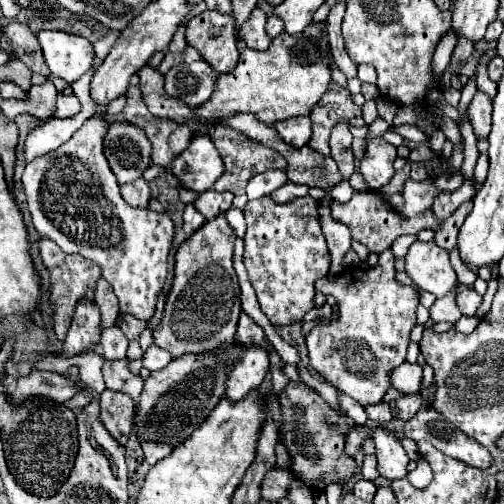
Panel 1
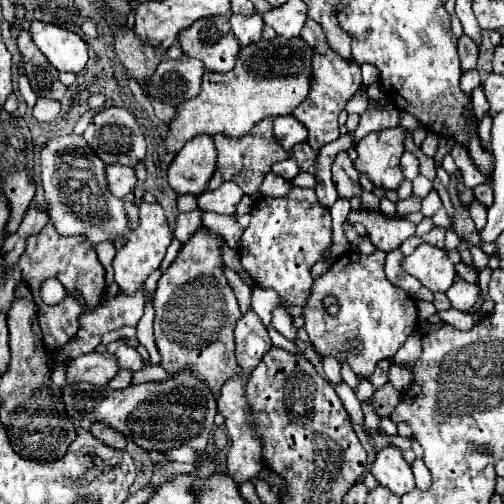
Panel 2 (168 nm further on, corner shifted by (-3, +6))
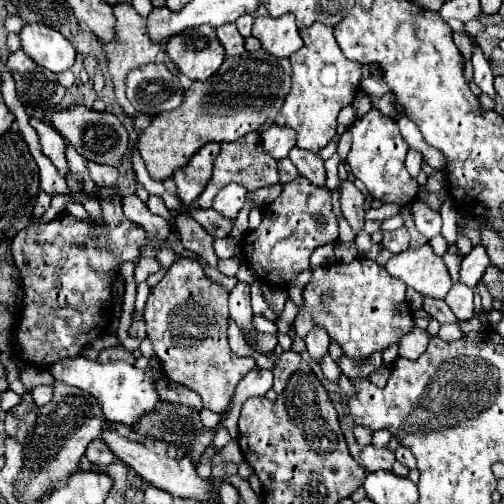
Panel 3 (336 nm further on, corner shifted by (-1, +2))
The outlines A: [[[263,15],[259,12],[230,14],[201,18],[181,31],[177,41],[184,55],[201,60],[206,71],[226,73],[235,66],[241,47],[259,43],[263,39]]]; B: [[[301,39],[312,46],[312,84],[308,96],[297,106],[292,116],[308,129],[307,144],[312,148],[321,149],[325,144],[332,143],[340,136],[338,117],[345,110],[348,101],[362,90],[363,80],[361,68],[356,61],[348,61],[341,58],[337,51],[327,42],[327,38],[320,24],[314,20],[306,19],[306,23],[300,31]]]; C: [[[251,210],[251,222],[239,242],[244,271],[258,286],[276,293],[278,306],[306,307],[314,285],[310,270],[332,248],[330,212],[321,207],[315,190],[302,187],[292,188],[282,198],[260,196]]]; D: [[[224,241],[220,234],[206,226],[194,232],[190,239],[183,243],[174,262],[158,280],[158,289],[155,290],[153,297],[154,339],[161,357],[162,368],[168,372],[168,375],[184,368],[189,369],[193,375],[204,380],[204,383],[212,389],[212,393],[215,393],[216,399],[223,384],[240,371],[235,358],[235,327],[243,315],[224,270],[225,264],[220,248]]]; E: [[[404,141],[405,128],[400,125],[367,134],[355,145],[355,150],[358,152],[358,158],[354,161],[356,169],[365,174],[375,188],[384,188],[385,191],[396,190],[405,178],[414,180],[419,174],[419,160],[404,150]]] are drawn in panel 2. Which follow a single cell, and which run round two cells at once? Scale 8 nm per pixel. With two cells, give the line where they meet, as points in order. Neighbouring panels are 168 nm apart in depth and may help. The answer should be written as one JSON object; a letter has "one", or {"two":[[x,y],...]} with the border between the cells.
{"A":{"two":[[229,15],[231,32],[241,46]]},"B":"one","C":"one","D":"one","E":{"two":[[404,150],[400,156],[399,169],[405,177]]}}

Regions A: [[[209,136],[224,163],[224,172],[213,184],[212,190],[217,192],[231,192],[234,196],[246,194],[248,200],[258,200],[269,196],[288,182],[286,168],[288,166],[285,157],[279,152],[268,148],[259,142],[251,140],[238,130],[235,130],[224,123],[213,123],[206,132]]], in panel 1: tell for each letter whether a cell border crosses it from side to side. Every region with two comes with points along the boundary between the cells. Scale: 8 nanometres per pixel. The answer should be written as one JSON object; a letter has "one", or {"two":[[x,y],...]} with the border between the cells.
{"A":{"two":[[285,170],[272,168],[255,174],[246,183],[246,193]]}}

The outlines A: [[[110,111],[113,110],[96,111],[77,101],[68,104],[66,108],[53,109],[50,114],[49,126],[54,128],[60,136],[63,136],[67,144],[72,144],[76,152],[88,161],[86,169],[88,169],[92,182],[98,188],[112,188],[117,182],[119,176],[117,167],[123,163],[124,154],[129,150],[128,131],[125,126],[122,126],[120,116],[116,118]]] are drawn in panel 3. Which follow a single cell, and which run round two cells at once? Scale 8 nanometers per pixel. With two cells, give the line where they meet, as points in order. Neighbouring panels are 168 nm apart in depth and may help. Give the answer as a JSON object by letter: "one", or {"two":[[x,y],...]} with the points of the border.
{"A":{"two":[[88,161],[102,163],[116,167]]}}

